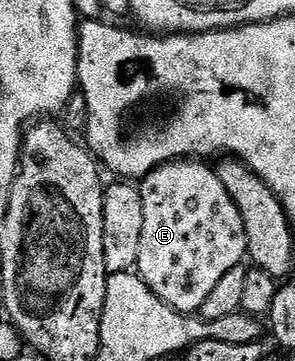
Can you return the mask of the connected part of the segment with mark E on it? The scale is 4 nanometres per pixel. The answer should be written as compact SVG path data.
M200 158L172 160L158 166L150 175L139 181L142 194L142 246L138 249L135 271L144 279L146 286L162 298L174 310L189 314L199 313L202 302L214 291L214 286L234 266L244 264L246 226L242 226L242 214L234 206L234 198L226 194L215 167Z

